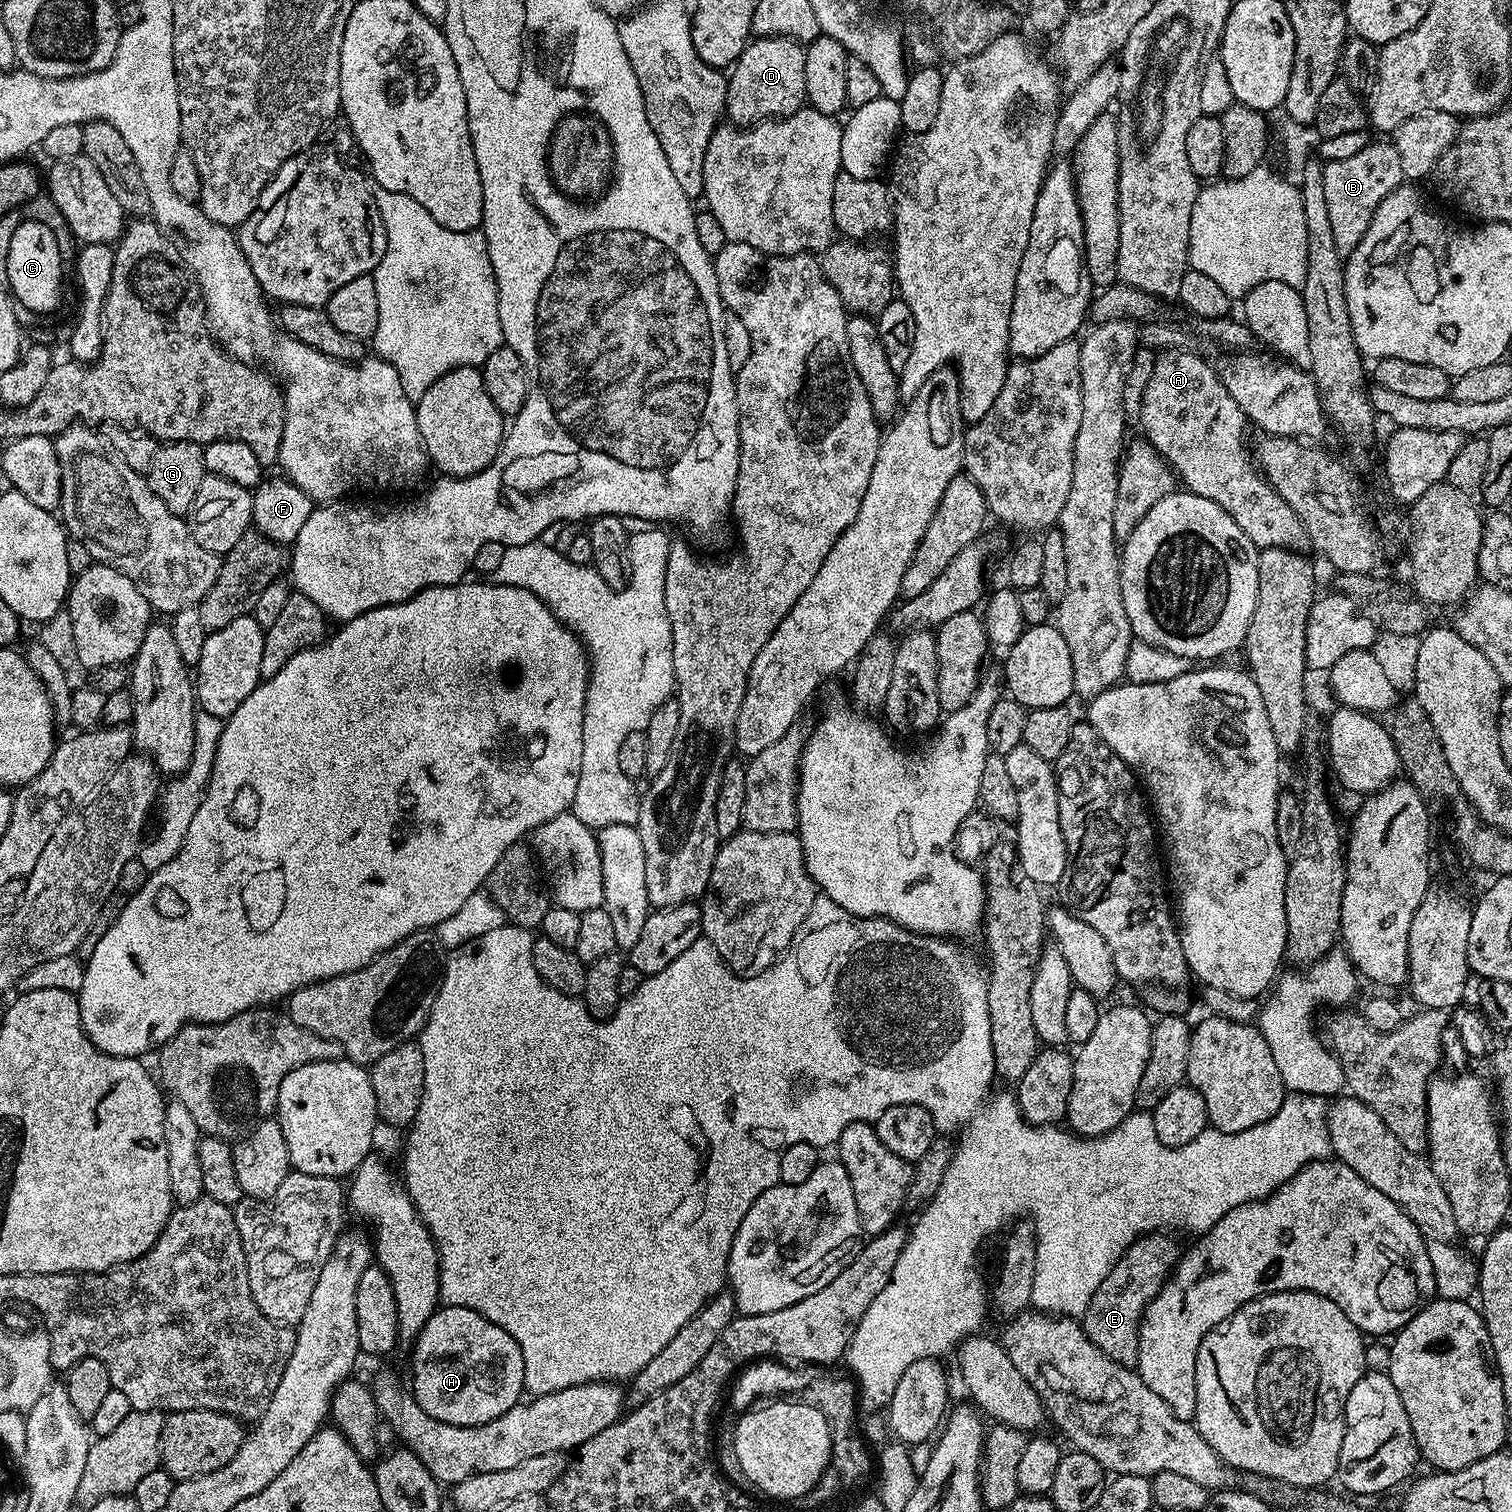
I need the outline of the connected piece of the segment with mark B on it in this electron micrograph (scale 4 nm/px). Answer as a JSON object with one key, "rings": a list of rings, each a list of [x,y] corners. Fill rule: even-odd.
{"rings":[[[1371,142],[1350,158],[1324,164],[1322,187],[1326,190],[1326,211],[1330,213],[1334,243],[1341,256],[1348,257],[1356,249],[1358,242],[1362,242],[1362,234],[1366,234],[1374,218],[1374,210],[1378,210],[1382,198],[1386,198],[1403,183],[1402,161],[1398,159],[1398,150],[1392,142]]]}

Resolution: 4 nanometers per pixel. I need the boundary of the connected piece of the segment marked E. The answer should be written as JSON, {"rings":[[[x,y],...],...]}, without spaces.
{"rings":[[[1167,1231],[1149,1232],[1140,1236],[1118,1258],[1114,1270],[1106,1274],[1102,1286],[1094,1290],[1094,1298],[1090,1298],[1090,1306],[1086,1306],[1086,1314],[1082,1318],[1084,1332],[1112,1360],[1135,1362],[1138,1358],[1138,1342],[1140,1341],[1140,1320],[1149,1302],[1160,1293],[1160,1288],[1171,1277],[1176,1261],[1182,1255],[1179,1248],[1171,1240]]]}

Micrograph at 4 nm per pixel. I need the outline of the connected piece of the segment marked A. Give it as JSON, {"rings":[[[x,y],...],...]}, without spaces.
{"rings":[[[1173,348],[1161,351],[1157,355],[1154,375],[1150,377],[1150,383],[1146,385],[1146,394],[1142,398],[1142,414],[1138,424],[1139,427],[1144,427],[1143,435],[1154,446],[1154,450],[1158,450],[1160,457],[1168,462],[1179,483],[1195,496],[1210,498],[1210,502],[1222,506],[1222,510],[1226,510],[1226,514],[1230,514],[1230,518],[1238,522],[1242,534],[1246,534],[1246,538],[1254,542],[1257,550],[1303,549],[1306,537],[1302,522],[1256,467],[1250,444],[1244,441],[1244,412],[1238,406],[1238,402],[1230,398],[1226,386],[1220,380],[1219,371],[1215,367],[1211,368],[1202,357],[1188,351],[1184,348]]]}

